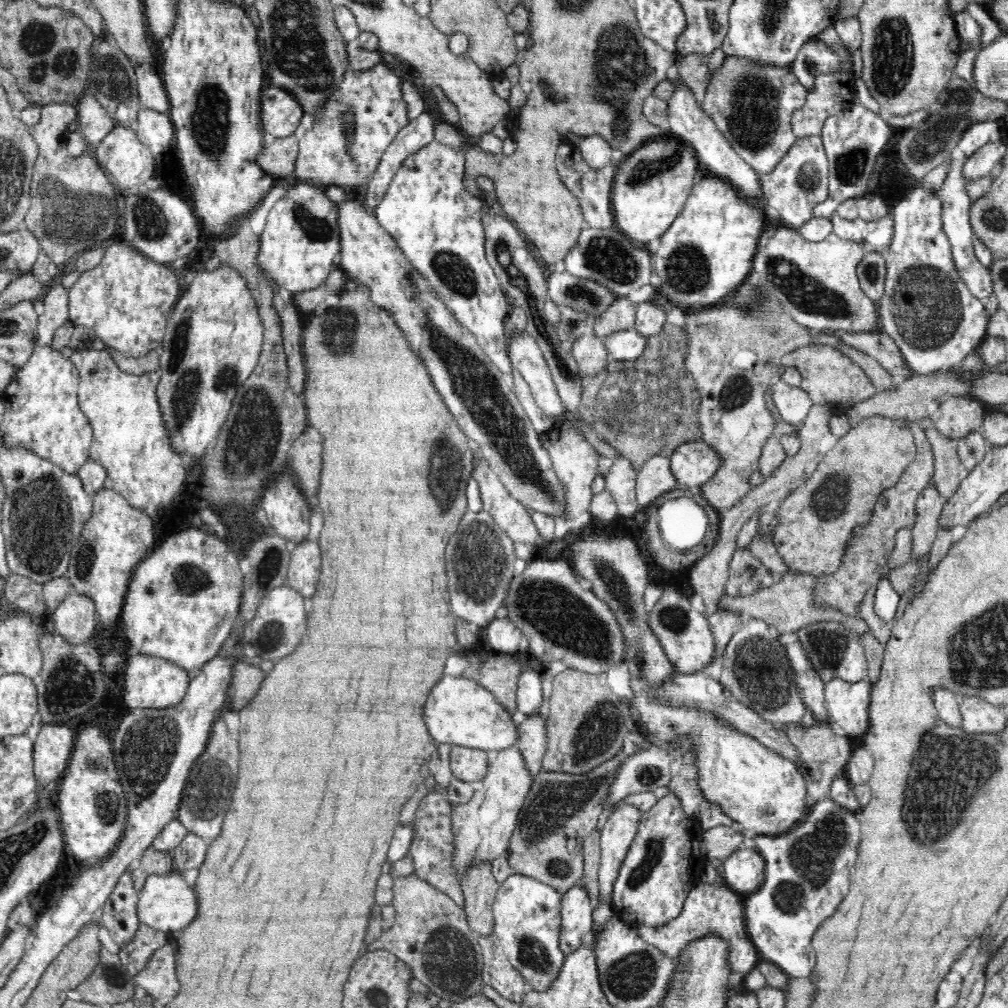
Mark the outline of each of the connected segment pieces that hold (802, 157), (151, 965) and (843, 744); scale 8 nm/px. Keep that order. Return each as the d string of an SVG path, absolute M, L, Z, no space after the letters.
M821 135L797 138L785 157L770 172L758 175L761 182L761 191L764 194L764 203L771 210L771 221L780 219L792 228L799 227L808 218L812 218L813 207L829 198L829 164Z
M173 943L156 950L154 957L148 961L146 968L133 977L135 984L141 986L152 998L161 1002L165 1007L174 1000L180 990L177 979L176 956Z
M808 720L802 725L788 723L782 725L781 728L784 729L788 740L794 746L797 746L795 749L799 752L797 754L799 757L794 763L806 783L805 804L811 807L831 794L832 780L835 779L835 776L844 773L845 764L850 758L852 748L854 748L851 738L847 735L840 736L836 734L824 720Z

